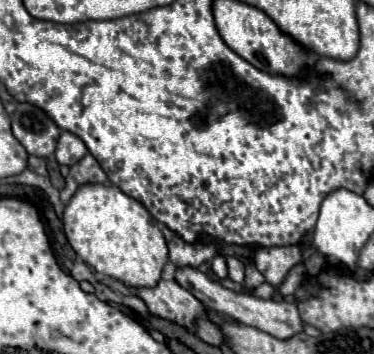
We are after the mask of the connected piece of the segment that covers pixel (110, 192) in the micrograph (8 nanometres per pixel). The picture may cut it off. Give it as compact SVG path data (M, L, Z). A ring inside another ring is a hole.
M83 185L65 207L65 235L73 251L93 271L121 281L127 287L155 287L169 261L167 243L149 211L115 185Z

